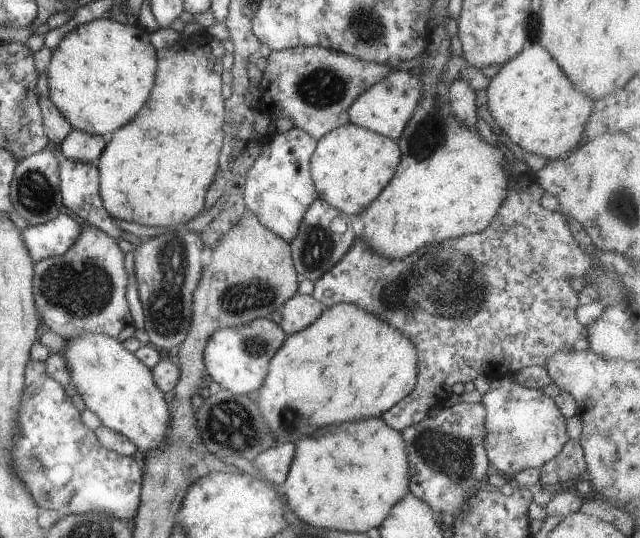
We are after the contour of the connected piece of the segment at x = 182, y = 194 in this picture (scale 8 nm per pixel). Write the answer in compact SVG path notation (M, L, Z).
M209 33L156 50L156 73L149 96L129 122L110 134L96 161L102 205L113 219L142 227L169 228L183 225L203 210L204 196L218 170L224 137L220 62L224 54L221 41Z

